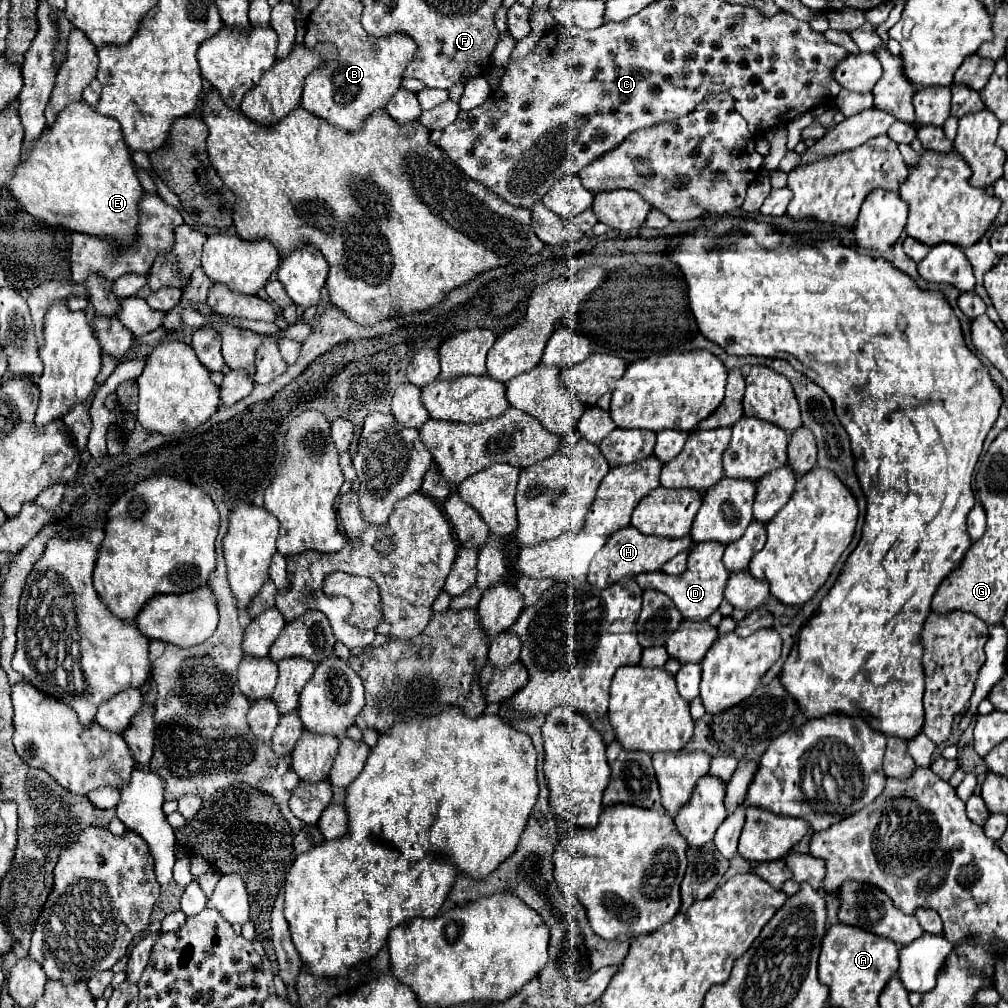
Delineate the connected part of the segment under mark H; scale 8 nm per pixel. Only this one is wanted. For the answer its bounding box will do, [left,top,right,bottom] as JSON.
[588,526,692,590]

